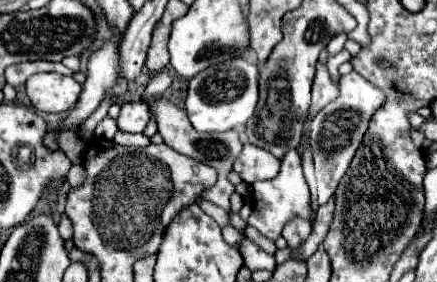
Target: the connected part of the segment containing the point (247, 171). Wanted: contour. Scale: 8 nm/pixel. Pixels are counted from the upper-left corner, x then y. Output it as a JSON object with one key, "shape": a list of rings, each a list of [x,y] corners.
{"shape":[[[246,143],[240,157],[234,161],[234,171],[244,179],[244,183],[252,185],[254,181],[276,177],[280,171],[280,159],[272,157],[272,153],[260,147]]]}

